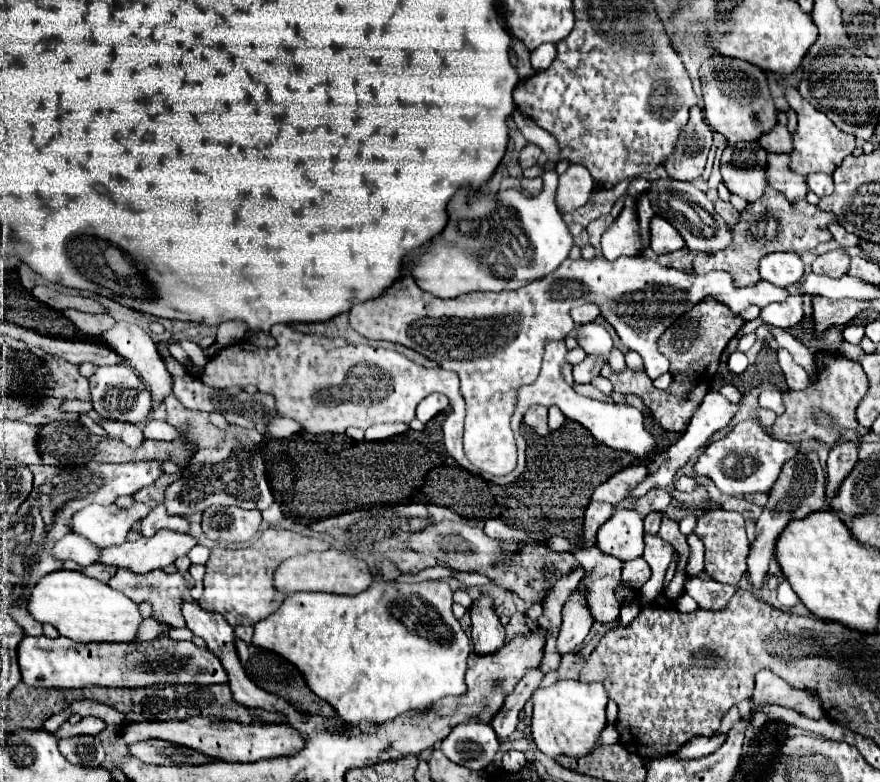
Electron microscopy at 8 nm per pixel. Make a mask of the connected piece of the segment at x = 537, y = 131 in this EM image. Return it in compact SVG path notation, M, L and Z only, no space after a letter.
M516 110L516 112L512 114L512 118L514 118L516 126L520 128L520 132L524 134L524 138L526 138L530 144L536 144L536 146L542 148L542 152L546 154L546 162L558 160L558 156L560 156L560 152L558 152L558 142L556 142L556 138L554 138L550 132L546 132L544 128L540 128L532 118L524 116L520 110Z

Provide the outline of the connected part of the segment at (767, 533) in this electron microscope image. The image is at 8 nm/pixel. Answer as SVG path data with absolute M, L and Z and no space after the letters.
M814 452L808 454L798 454L794 458L790 458L784 468L780 478L776 480L774 488L770 490L770 498L768 504L764 506L764 512L760 514L758 522L756 522L756 540L750 548L748 554L748 574L750 574L750 582L754 586L760 586L766 580L768 574L768 564L774 558L774 550L776 550L776 540L780 538L780 534L784 532L784 528L792 522L792 520L802 520L812 512L818 512L822 508L826 508L826 478L824 478L824 470L818 462L818 456Z

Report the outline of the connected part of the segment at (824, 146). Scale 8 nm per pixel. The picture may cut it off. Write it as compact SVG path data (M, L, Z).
M786 88L784 94L786 94L786 100L788 100L790 108L798 114L798 128L796 128L796 134L792 136L794 138L794 152L790 154L792 170L802 174L802 176L808 176L812 172L832 174L838 168L838 164L842 164L842 160L846 156L850 156L852 150L856 148L854 136L850 136L850 134L842 132L840 128L836 128L826 118L826 114L822 114L820 110L810 106L806 100L802 100L802 96L798 94L796 88Z

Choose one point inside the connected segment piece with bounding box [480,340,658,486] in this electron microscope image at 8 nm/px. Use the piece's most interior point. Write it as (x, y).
(621, 427)

